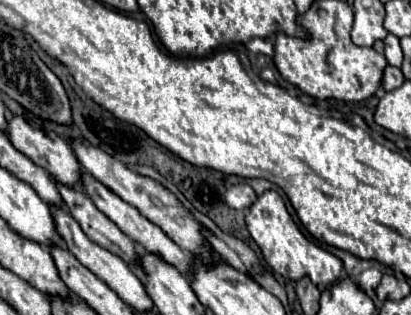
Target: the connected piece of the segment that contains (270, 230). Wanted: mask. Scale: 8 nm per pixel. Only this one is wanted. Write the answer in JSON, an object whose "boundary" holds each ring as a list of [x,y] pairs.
{"boundary":[[[266,191],[264,195],[258,197],[258,201],[250,207],[250,211],[246,215],[246,227],[248,227],[254,243],[260,247],[266,263],[282,277],[298,281],[310,273],[310,279],[314,285],[334,283],[340,279],[344,263],[300,233],[298,225],[292,221],[290,213],[286,211],[284,199],[276,191]]]}

